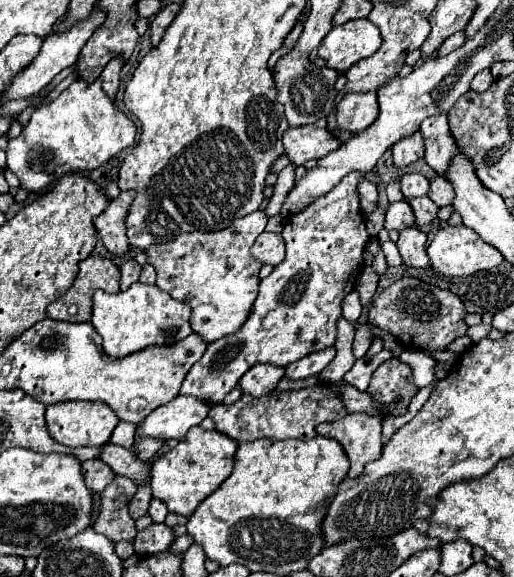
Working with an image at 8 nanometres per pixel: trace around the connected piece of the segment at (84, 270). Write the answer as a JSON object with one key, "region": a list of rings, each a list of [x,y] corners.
{"region":[[[91,254],[79,264],[79,274],[73,286],[47,308],[47,318],[65,322],[87,322],[91,318],[91,298],[97,288],[109,294],[117,294],[119,268],[107,258]]]}

